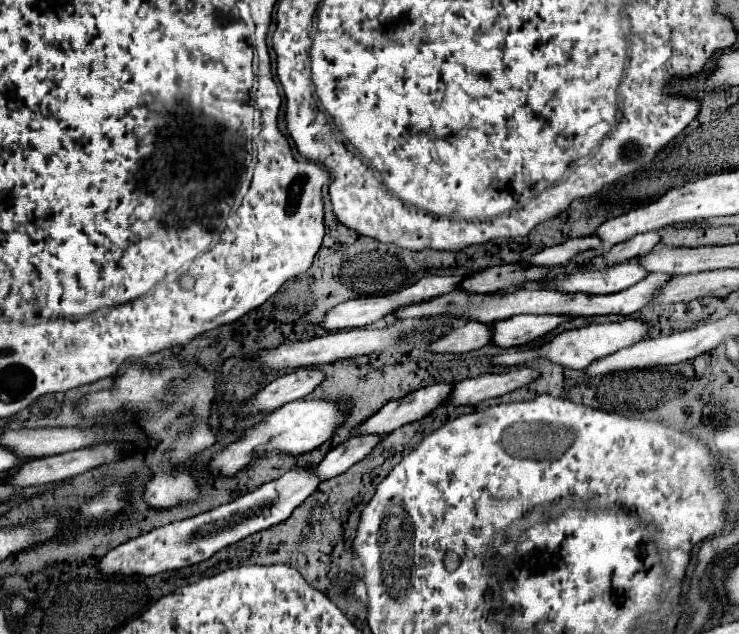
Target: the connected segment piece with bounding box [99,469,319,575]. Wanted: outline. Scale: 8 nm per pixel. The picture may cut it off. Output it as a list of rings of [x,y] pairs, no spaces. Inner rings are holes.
[[[309,469],[289,471],[283,477],[269,481],[269,483],[261,485],[259,489],[255,489],[227,505],[221,505],[207,513],[195,515],[191,519],[183,519],[183,521],[175,521],[175,523],[157,527],[137,539],[131,539],[127,543],[111,549],[99,561],[99,569],[105,575],[107,573],[109,575],[113,575],[113,573],[157,575],[163,571],[173,571],[173,569],[201,563],[201,561],[209,559],[211,555],[215,555],[217,551],[225,549],[227,545],[237,543],[257,531],[263,531],[271,525],[285,521],[293,513],[293,509],[297,505],[301,505],[317,489],[317,485],[319,485],[319,481],[315,475],[311,475]]]

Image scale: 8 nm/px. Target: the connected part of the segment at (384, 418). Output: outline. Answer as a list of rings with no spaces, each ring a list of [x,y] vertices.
[[[441,383],[441,387],[431,389],[423,387],[417,389],[415,393],[409,393],[407,397],[389,401],[385,407],[381,407],[373,417],[369,417],[369,421],[365,421],[365,425],[359,425],[351,431],[351,437],[363,437],[365,433],[377,433],[377,435],[389,435],[391,431],[395,431],[397,427],[403,427],[411,421],[419,421],[421,417],[425,417],[427,413],[431,413],[433,409],[437,409],[441,405],[441,401],[445,399],[445,393],[451,393],[453,385]]]

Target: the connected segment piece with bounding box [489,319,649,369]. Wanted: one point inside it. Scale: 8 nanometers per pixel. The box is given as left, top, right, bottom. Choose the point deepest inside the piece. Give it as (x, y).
(576, 349)

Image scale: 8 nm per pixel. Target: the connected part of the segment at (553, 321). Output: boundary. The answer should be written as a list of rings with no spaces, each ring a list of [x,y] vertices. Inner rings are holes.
[[[517,315],[501,321],[493,321],[489,327],[493,329],[491,343],[495,347],[521,347],[529,345],[545,333],[553,331],[559,323],[567,321],[567,317],[559,315]]]

